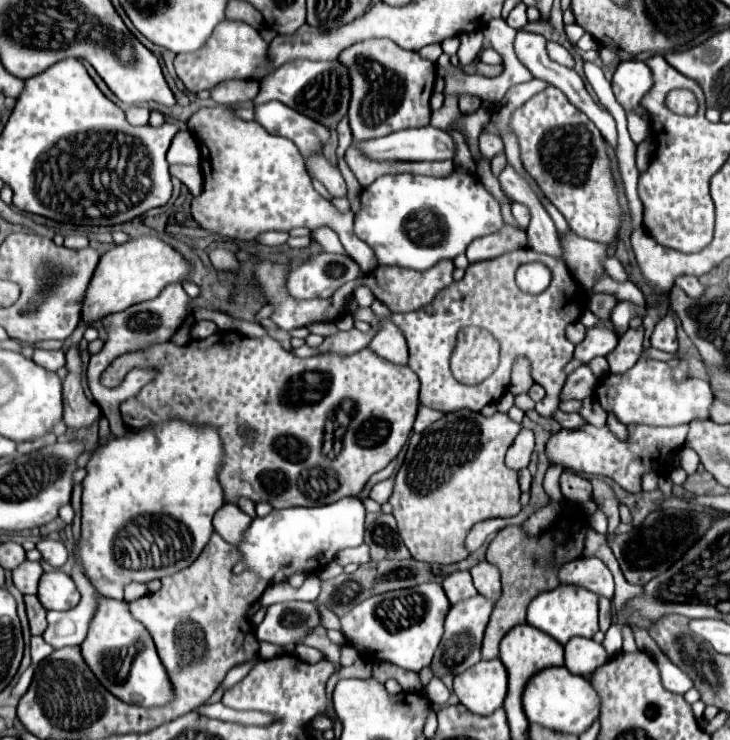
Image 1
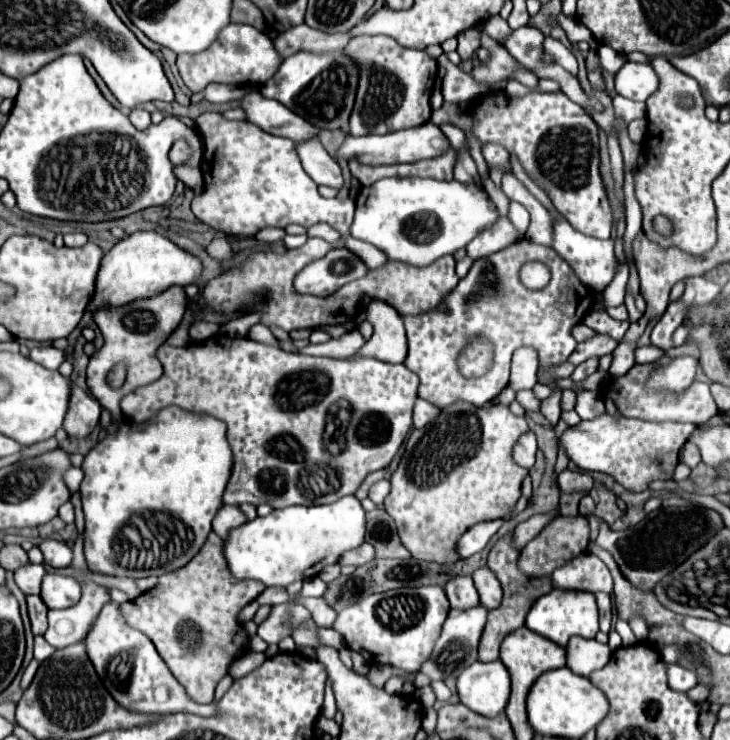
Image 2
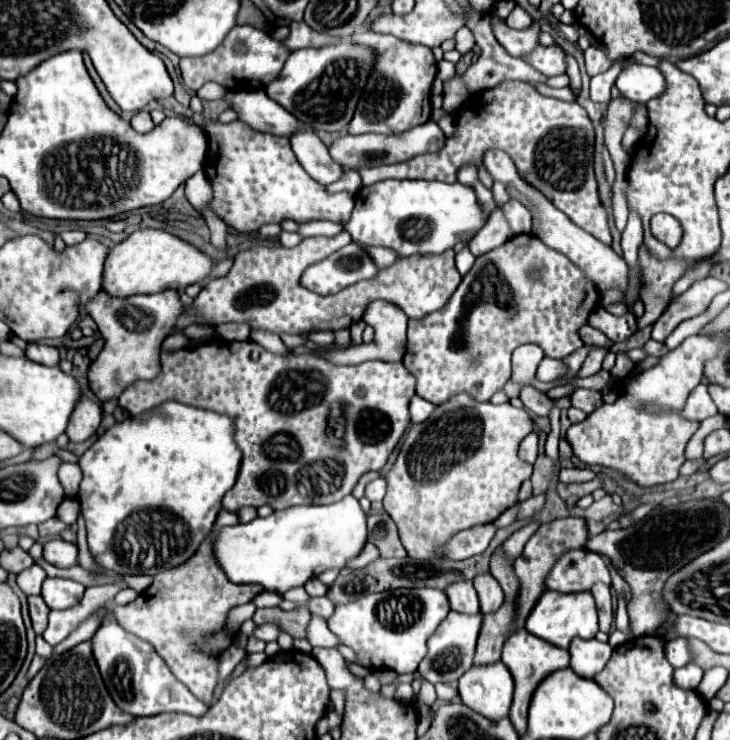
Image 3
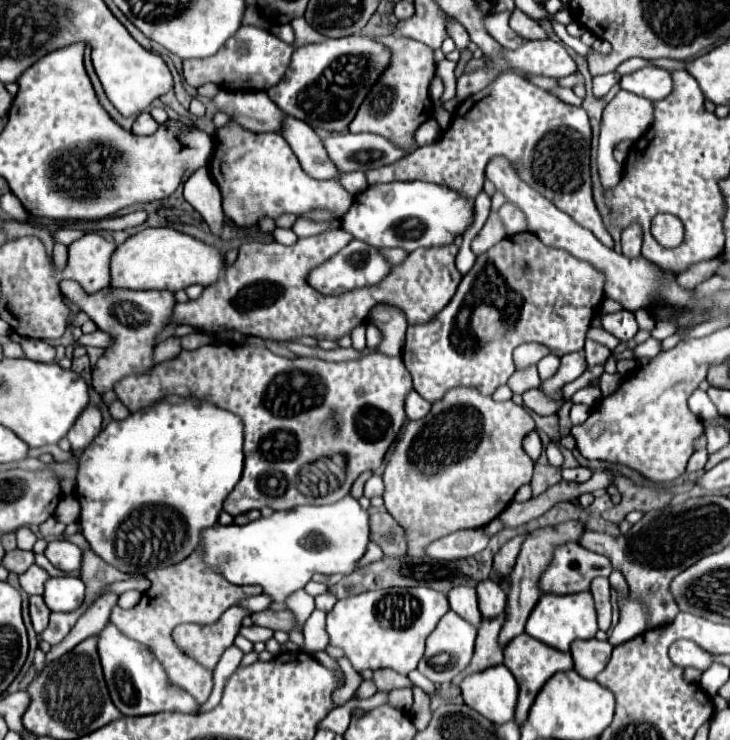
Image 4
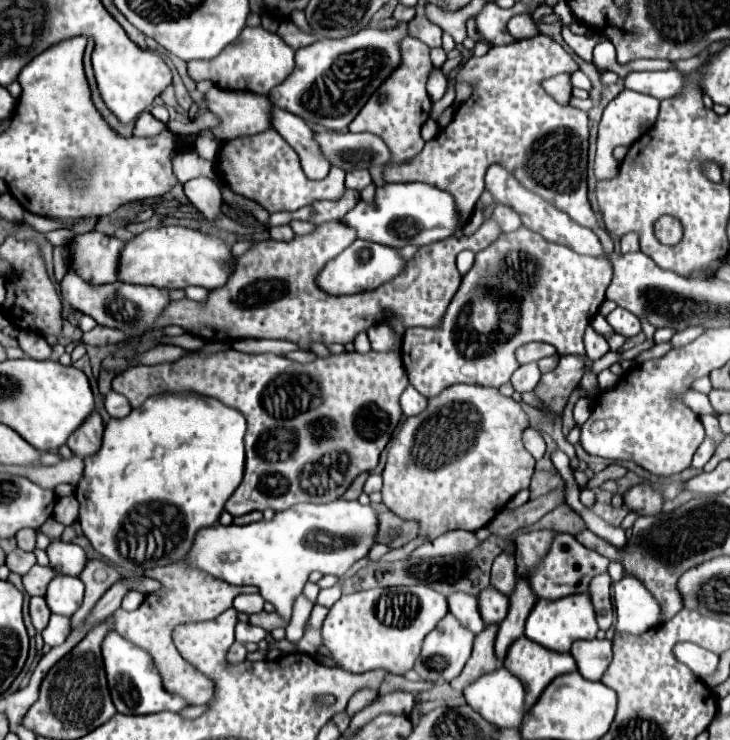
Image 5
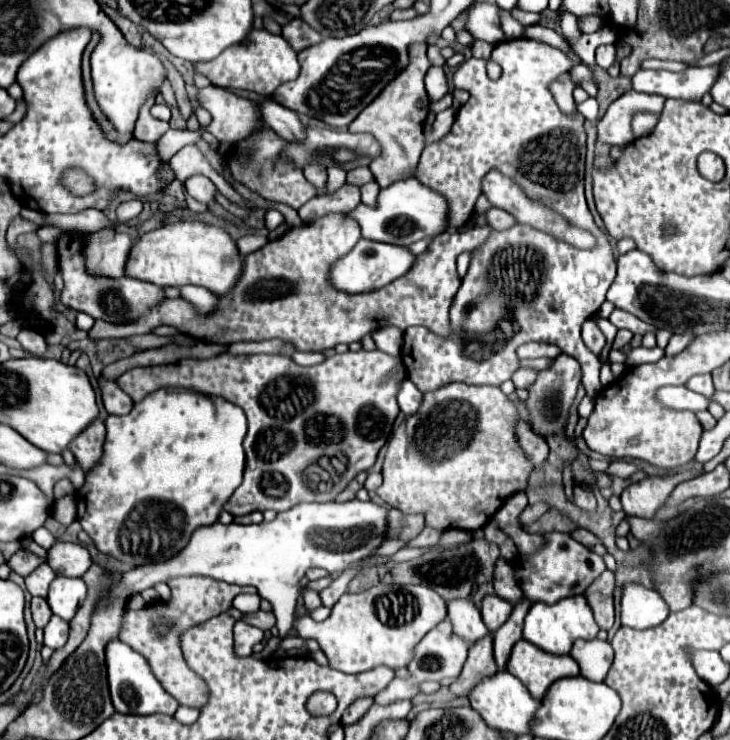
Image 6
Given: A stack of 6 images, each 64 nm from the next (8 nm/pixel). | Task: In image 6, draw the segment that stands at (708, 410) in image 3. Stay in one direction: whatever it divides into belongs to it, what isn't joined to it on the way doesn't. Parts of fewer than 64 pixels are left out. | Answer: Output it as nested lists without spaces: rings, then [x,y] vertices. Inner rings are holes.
[[[670,386],[670,408],[698,412],[698,410],[706,410],[708,402],[706,398],[702,398],[702,394],[696,394],[686,386]]]

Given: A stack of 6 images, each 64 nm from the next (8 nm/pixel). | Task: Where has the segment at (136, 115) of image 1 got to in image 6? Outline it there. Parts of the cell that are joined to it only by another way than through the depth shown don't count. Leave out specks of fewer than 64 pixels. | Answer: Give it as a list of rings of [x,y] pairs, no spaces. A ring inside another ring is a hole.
[[[154,98],[150,99],[139,111],[138,122],[136,122],[136,130],[134,130],[134,138],[142,140],[142,142],[158,142],[160,136],[164,136],[170,126],[168,122],[156,120],[150,116],[150,107],[154,104]]]

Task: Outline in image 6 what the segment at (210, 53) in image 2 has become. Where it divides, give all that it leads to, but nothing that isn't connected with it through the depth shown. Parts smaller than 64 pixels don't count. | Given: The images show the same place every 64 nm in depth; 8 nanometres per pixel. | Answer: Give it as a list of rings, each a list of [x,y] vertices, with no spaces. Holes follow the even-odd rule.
[[[252,30],[248,42],[230,46],[230,50],[224,50],[218,58],[194,64],[194,68],[200,74],[204,74],[214,86],[250,90],[260,96],[272,96],[280,84],[290,82],[300,74],[300,62],[296,50],[282,36],[270,34],[268,30]]]

